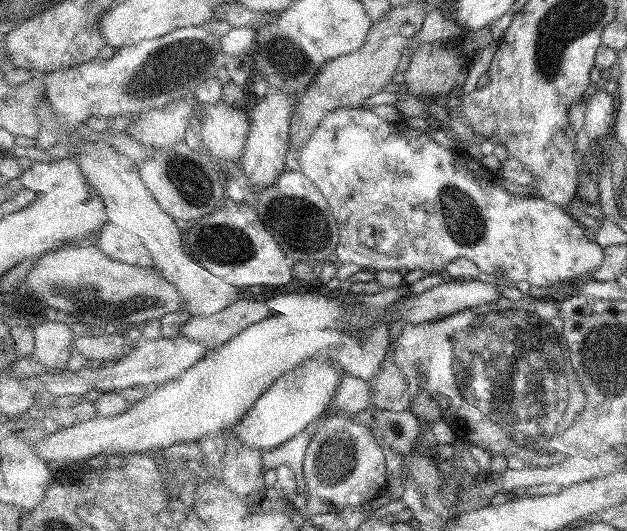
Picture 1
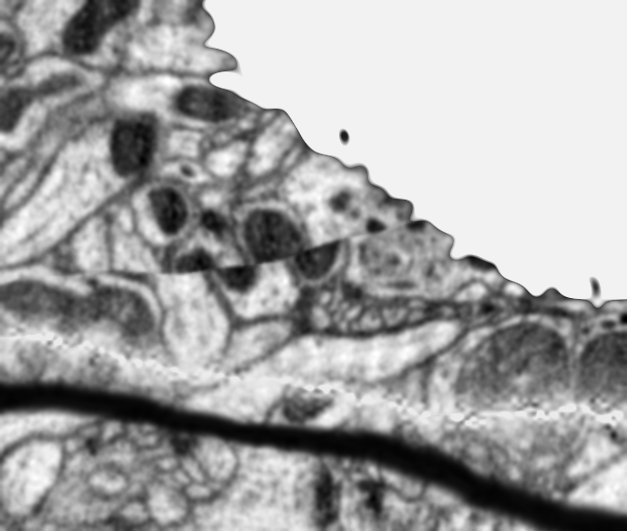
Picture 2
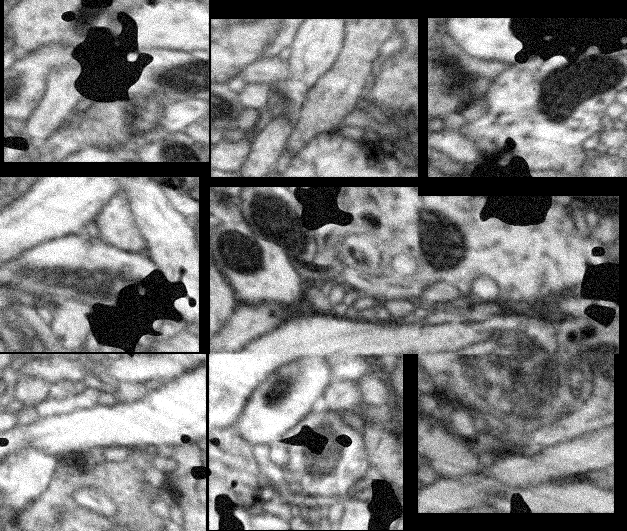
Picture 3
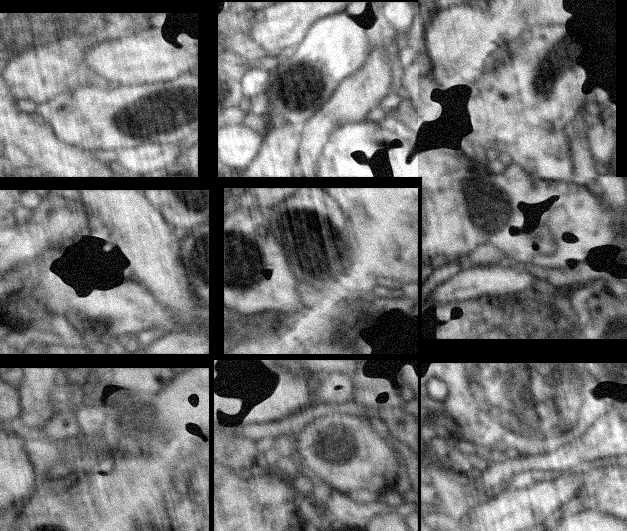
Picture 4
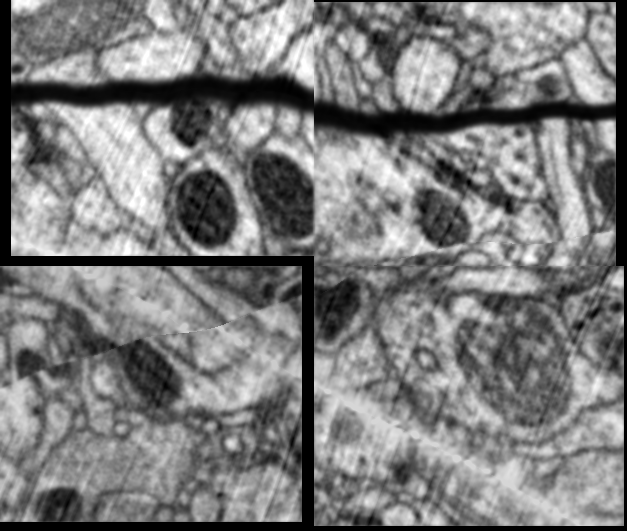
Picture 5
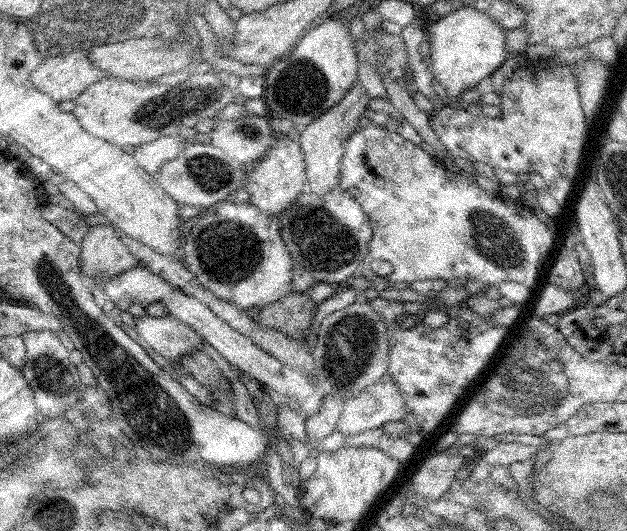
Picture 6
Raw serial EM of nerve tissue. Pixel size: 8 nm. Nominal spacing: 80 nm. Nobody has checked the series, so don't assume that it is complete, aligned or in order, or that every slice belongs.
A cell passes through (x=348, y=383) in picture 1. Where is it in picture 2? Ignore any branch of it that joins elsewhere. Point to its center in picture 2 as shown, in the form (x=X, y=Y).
(x=378, y=420)

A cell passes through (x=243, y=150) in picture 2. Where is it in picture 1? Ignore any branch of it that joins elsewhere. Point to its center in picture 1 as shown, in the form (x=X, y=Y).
(x=225, y=134)

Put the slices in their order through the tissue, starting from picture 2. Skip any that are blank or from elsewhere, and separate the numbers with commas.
2, 3, 1, 4, 5, 6

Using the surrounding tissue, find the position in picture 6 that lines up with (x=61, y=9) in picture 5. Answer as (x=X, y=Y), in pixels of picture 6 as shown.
(x=62, y=6)

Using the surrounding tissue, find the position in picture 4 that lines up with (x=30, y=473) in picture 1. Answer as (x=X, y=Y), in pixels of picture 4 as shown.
(x=21, y=482)

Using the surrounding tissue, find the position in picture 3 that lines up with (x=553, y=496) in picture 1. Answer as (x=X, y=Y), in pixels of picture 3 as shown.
(x=536, y=457)

